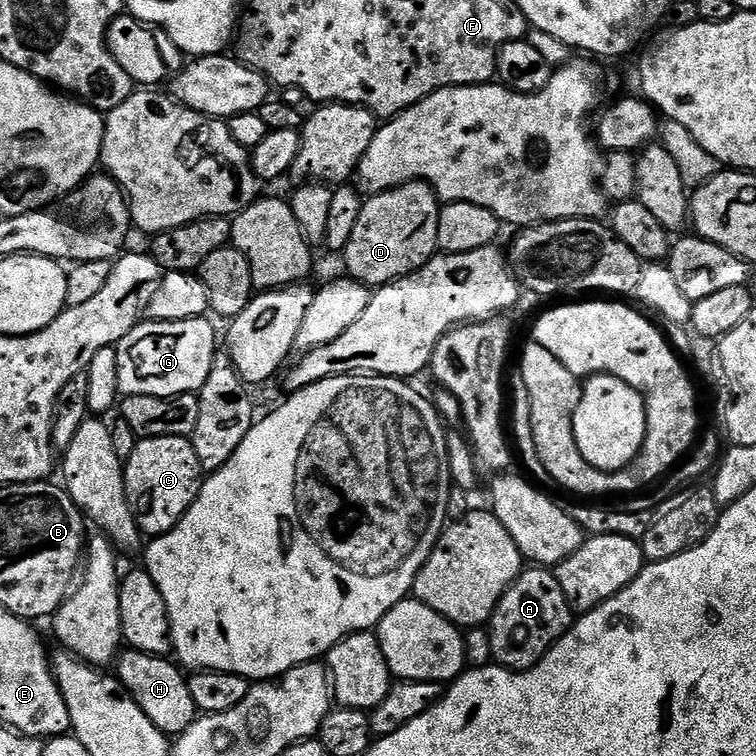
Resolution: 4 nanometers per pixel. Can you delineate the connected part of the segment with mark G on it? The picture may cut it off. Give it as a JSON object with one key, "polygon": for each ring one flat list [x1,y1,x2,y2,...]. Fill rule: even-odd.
{"polygon":[[204,316,178,322,141,322,115,345,115,349,118,358,118,382,124,396,181,396,187,392,199,393,200,387,210,378,212,364,218,355,216,328]]}

